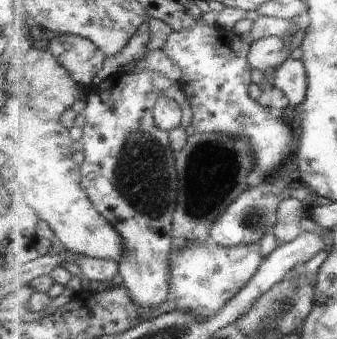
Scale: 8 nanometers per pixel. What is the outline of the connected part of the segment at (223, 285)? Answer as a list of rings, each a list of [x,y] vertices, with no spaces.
[[[215,243],[195,244],[172,259],[171,279],[174,310],[188,310],[199,318],[216,315],[254,277],[266,258],[260,244],[227,248]]]

